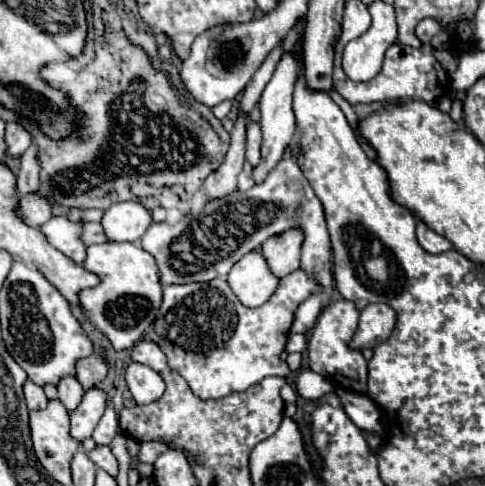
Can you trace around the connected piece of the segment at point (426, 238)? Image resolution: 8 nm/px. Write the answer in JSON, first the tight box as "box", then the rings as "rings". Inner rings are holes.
{"box":[416,221,452,255],"rings":[[[418,221],[416,237],[418,237],[420,247],[422,247],[426,253],[436,255],[436,253],[444,253],[444,251],[450,251],[450,249],[452,249],[452,243],[450,243],[446,237],[442,237],[442,235],[438,235],[436,231],[428,229],[422,221]]]}

